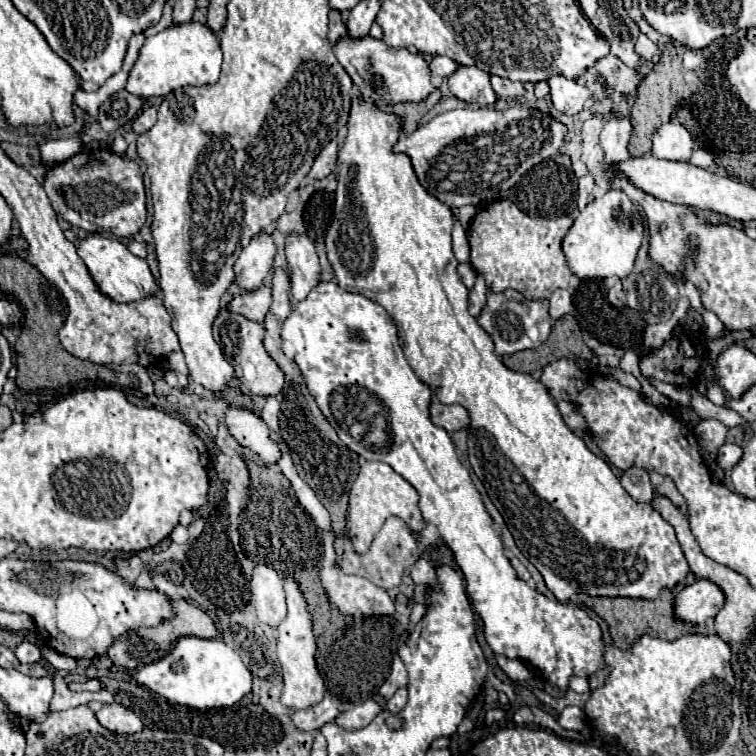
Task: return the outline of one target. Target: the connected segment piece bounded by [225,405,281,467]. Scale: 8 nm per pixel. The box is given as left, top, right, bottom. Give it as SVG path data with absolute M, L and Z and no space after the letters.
M229 405L225 409L225 425L231 431L231 435L235 437L235 441L239 445L251 449L255 455L259 455L259 459L267 467L275 465L279 461L281 449L271 439L271 431L259 415L255 415L249 409L237 407L237 405Z

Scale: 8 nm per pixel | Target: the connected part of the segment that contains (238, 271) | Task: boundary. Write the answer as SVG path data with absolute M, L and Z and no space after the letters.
M259 231L249 245L243 249L235 263L235 275L237 283L243 289L259 289L265 279L271 275L273 269L273 257L277 253L275 241L271 235Z

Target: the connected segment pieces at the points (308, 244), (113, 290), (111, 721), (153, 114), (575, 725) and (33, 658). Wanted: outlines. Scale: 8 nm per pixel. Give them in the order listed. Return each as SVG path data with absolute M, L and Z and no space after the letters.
M289 233L285 237L285 257L291 267L291 301L299 303L319 283L319 257L313 241L301 233Z
M99 235L87 237L81 241L77 253L83 259L83 263L87 265L89 273L91 273L93 281L97 283L97 287L101 289L101 293L105 293L107 297L111 297L117 303L131 303L131 301L153 297L159 293L159 285L157 285L149 265L145 263L145 259L135 257L121 241L105 239Z
M113 703L113 705L103 705L97 713L97 721L113 731L113 733L125 733L125 735L131 735L131 733L137 733L143 729L143 723L141 719L131 711L131 709L125 709L123 705L119 703Z
M145 107L133 121L133 131L139 135L139 133L145 133L149 131L157 121L157 109L155 107Z
M569 705L569 707L565 707L563 713L559 715L559 725L561 725L563 729L581 731L581 729L585 727L585 715L583 715L583 711L581 711L579 707Z
M23 641L17 649L15 649L15 655L17 655L17 659L21 661L21 663L37 663L37 661L41 661L41 649L37 647L37 645L33 645L33 643L29 643L29 641Z

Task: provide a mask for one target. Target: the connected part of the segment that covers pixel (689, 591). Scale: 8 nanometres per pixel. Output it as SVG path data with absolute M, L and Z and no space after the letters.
M695 579L693 585L687 585L675 597L675 615L681 621L689 623L703 623L709 617L715 617L723 607L723 591L719 585L707 579Z

